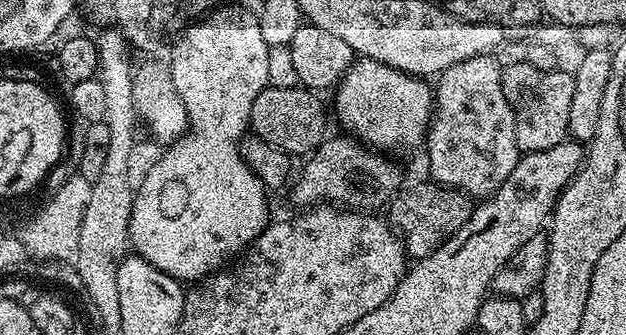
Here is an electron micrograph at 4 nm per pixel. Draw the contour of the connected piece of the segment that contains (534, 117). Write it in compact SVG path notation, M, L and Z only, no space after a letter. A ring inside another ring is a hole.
M518 61L506 62L501 68L503 97L511 105L515 116L515 141L522 153L551 149L551 145L566 142L569 135L571 101L575 97L575 81L572 75L562 71L535 69L535 65Z

